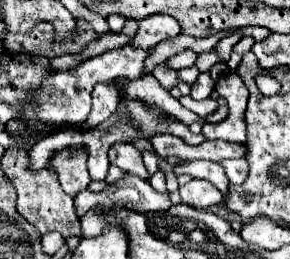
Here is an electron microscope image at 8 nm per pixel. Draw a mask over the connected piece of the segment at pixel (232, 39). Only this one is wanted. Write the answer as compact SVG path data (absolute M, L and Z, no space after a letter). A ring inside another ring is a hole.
M235 30L235 32L227 34L225 38L221 38L221 40L215 44L215 48L213 48L213 50L215 50L215 54L219 56L219 60L221 60L221 62L227 62L227 60L229 60L233 46L235 46L241 38L243 38L243 34L237 34L237 30Z

